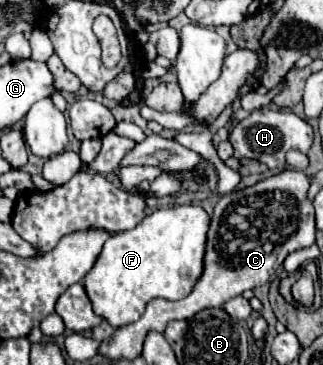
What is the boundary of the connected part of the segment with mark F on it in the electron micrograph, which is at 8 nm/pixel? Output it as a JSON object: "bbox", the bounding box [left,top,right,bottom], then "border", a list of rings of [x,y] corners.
{"bbox":[83,205,209,329],"border":[[[183,205],[183,207],[169,207],[169,209],[157,209],[151,215],[147,215],[135,229],[115,233],[111,235],[101,255],[97,257],[93,269],[85,275],[83,285],[87,291],[87,297],[93,305],[93,311],[105,319],[111,327],[119,329],[123,325],[135,323],[143,311],[145,305],[151,299],[169,299],[177,301],[191,293],[193,285],[197,283],[201,271],[203,271],[203,253],[205,253],[205,239],[207,239],[207,227],[209,227],[209,215],[195,205]]]}

